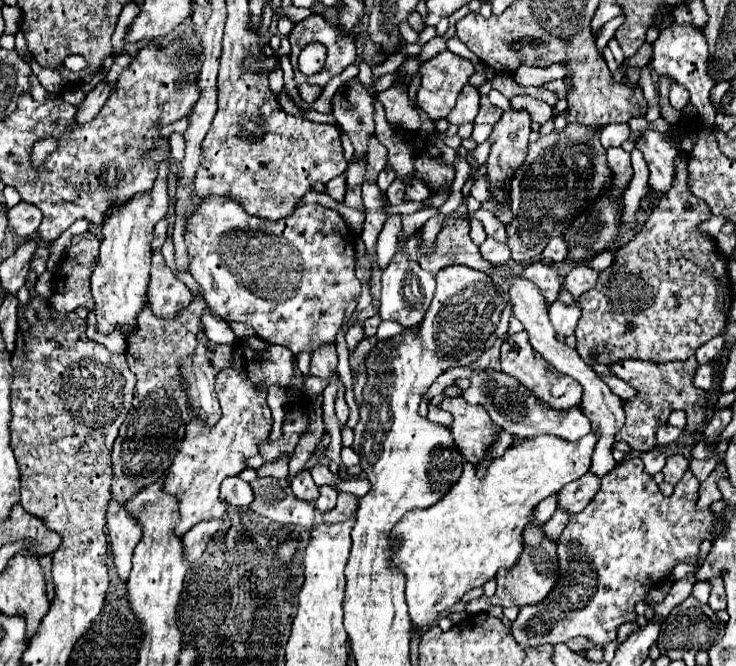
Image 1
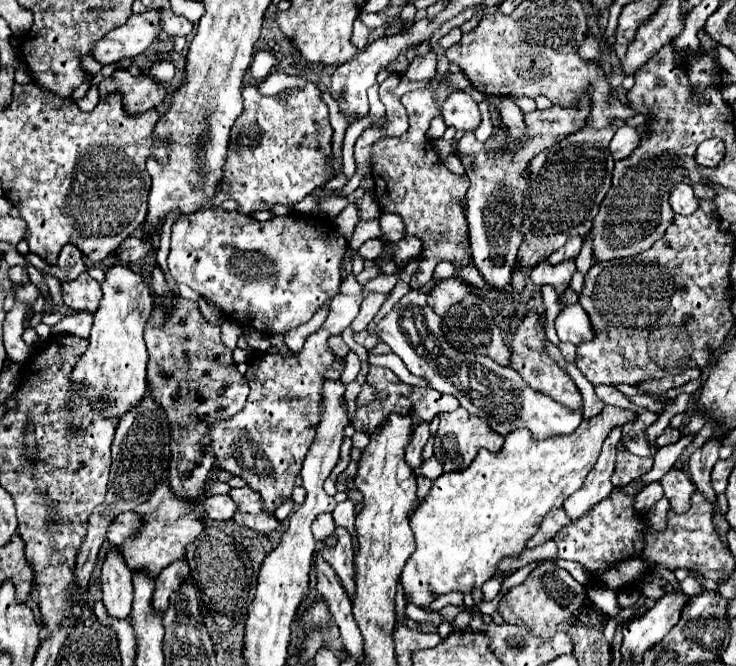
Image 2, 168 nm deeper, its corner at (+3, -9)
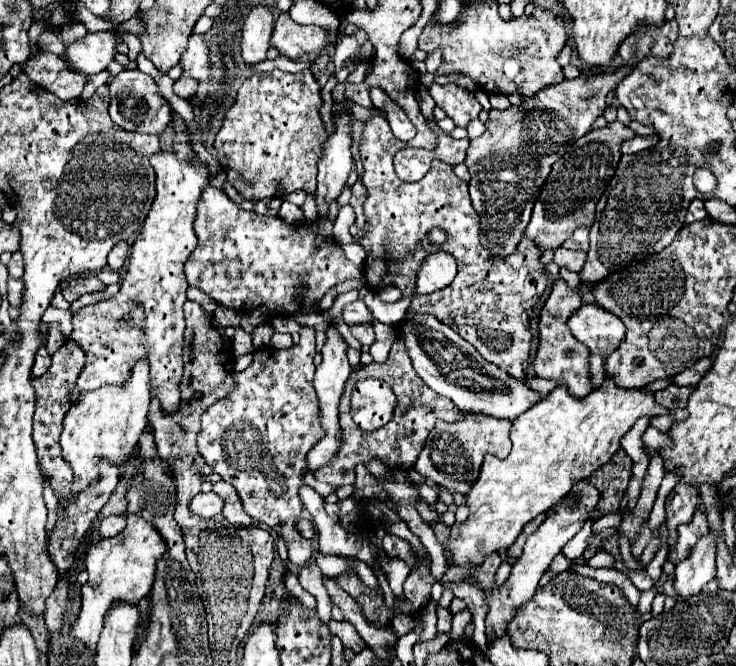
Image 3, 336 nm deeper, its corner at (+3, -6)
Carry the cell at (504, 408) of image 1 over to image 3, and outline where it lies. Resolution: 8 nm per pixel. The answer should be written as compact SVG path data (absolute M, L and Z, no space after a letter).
M415 315L411 321L401 323L405 345L419 377L439 395L451 399L461 411L483 413L501 419L517 419L539 401L539 393L525 383L515 381L497 365L489 365L465 339L461 339L449 325L431 315Z

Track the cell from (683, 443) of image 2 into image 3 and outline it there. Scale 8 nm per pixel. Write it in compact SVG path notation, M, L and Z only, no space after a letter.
M587 520L575 537L565 545L562 554L567 559L574 561L583 555L587 547L587 540L592 533L594 522L593 520Z

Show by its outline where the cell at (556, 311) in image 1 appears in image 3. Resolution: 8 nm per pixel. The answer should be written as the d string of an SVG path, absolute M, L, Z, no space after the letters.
M583 305L583 309L571 315L567 325L571 333L591 349L591 353L599 355L611 355L619 349L627 331L617 315L595 305Z

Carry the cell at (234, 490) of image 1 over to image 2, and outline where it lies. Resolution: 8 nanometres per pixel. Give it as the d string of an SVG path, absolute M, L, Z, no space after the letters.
M217 494L207 500L207 518L209 520L231 520L237 512L237 504L229 494Z

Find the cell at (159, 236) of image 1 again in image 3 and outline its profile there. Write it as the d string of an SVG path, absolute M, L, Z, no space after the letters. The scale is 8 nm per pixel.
M119 241L119 245L115 245L115 249L111 249L109 257L107 257L107 265L113 269L113 271L119 271L125 263L129 255L129 245L125 241Z

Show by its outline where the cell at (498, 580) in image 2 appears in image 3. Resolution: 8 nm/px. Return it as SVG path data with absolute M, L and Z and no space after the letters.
M461 611L453 617L453 629L449 633L449 641L459 641L465 635L465 627L471 623L471 613L469 611Z

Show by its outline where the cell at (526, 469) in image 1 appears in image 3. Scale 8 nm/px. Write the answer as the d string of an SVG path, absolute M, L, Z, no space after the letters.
M611 377L603 381L597 389L593 389L587 397L577 399L569 395L565 385L555 387L547 397L535 403L527 413L519 415L511 427L511 443L513 449L507 459L497 459L487 455L483 461L483 469L479 481L467 493L469 517L465 523L455 523L451 527L451 553L455 553L453 565L479 565L485 555L505 549L515 543L523 527L533 521L537 515L547 513L553 505L557 505L567 493L571 493L573 485L581 479L587 479L595 469L605 465L613 453L621 447L621 437L635 425L635 421L643 415L667 415L669 410L655 401L653 393L643 389L621 389L613 383Z

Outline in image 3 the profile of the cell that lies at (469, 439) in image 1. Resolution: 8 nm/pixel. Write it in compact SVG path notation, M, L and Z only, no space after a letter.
M467 415L463 421L457 423L445 423L439 421L431 429L425 447L415 463L415 471L421 473L423 477L431 477L435 483L459 491L459 493L469 493L473 483L479 477L483 457L495 455L499 459L505 459L511 451L511 441L509 441L509 429L511 421L503 421L497 417L475 417Z

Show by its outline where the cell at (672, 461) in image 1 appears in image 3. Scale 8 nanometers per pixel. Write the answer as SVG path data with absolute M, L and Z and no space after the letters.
M675 485L675 489L669 493L667 501L665 501L665 509L667 509L667 543L669 543L669 551L675 547L677 541L677 527L683 523L689 523L697 511L697 499L699 493L697 489L691 489L689 485Z

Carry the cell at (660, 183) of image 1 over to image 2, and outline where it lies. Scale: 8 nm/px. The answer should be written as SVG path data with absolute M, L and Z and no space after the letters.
M675 184L675 188L671 190L671 196L669 196L669 204L671 204L673 212L677 212L677 214L691 214L699 208L697 198L687 184Z

